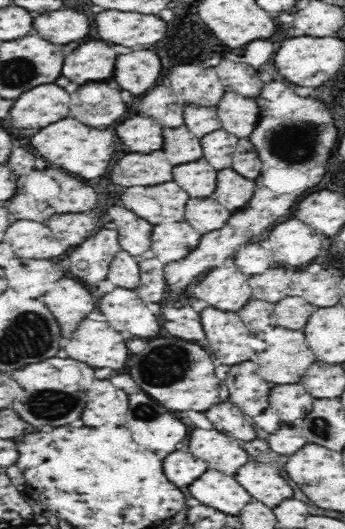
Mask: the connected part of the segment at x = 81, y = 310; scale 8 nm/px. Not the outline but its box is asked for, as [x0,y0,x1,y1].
[39,272,95,337]

